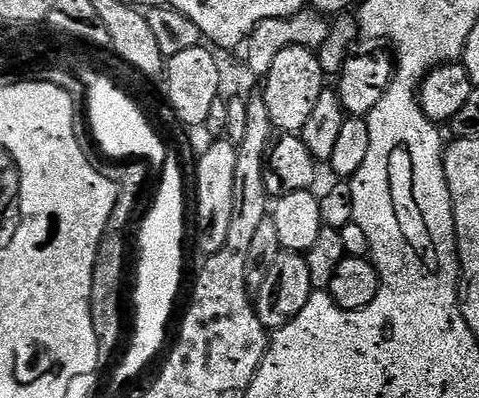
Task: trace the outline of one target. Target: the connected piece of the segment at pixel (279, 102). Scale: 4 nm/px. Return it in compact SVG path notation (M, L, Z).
M288 44L283 50L279 50L279 54L275 54L275 62L271 62L269 72L263 78L265 105L267 114L271 114L274 129L285 134L300 133L319 94L326 91L325 72L317 61L317 54L314 49L298 44Z

